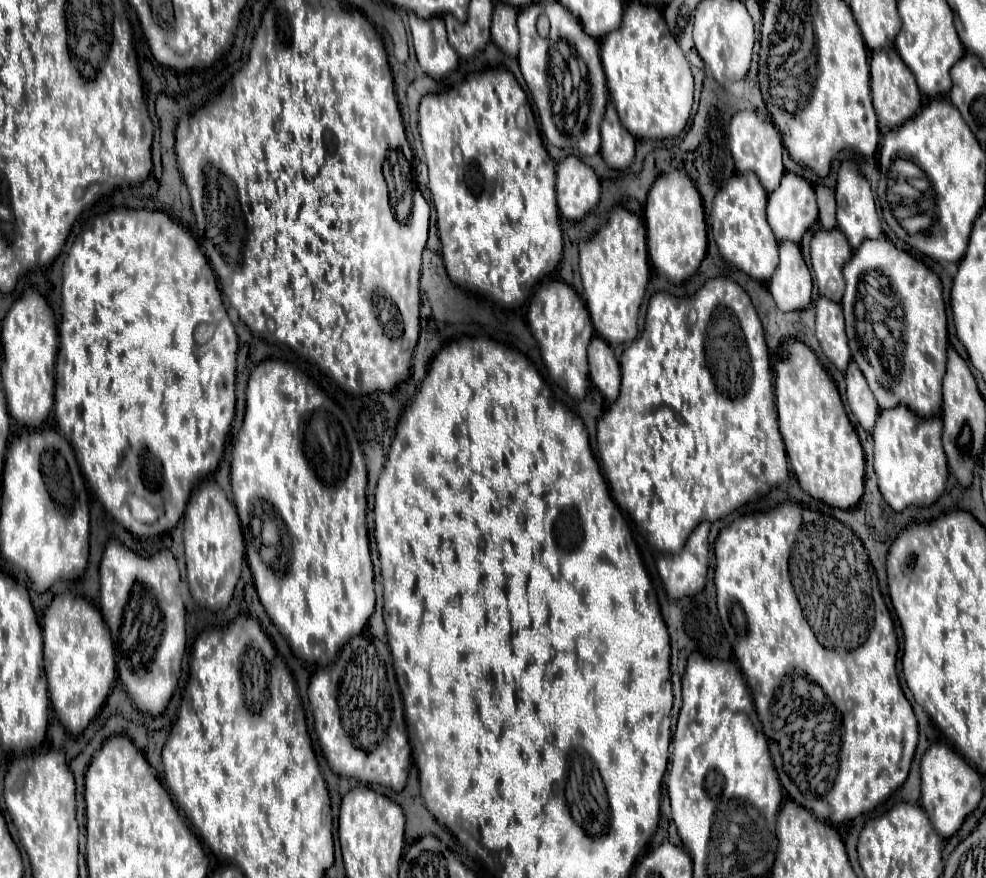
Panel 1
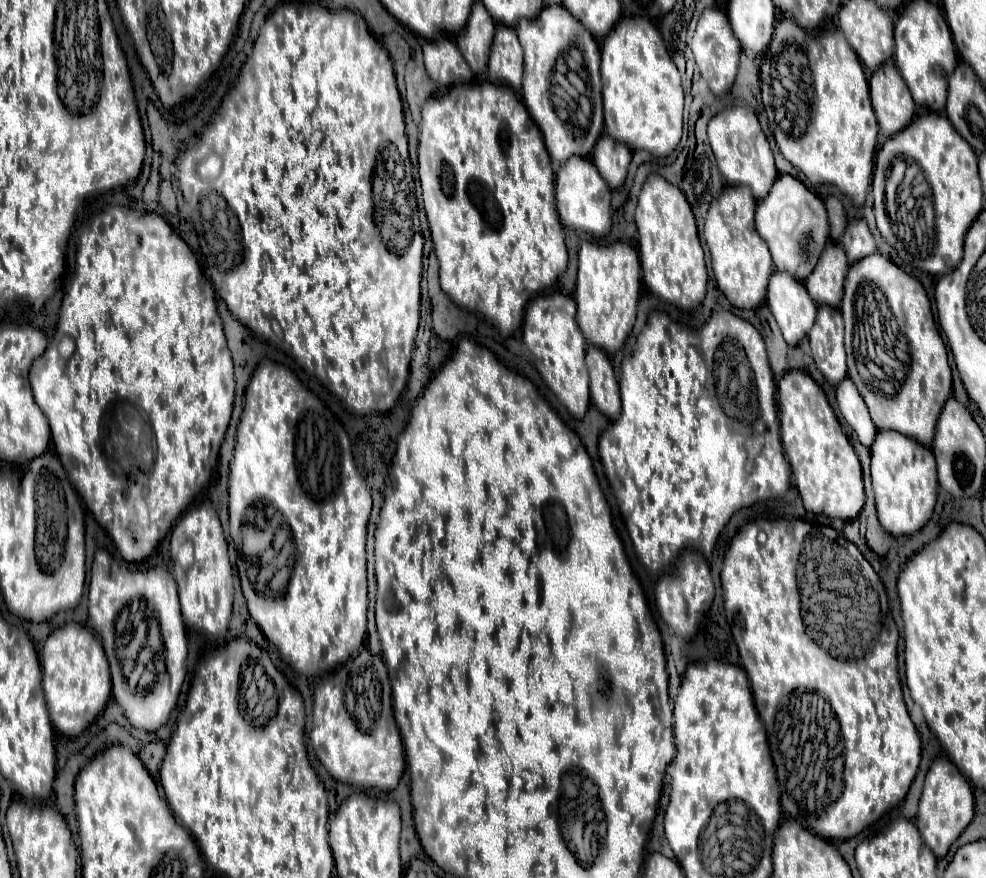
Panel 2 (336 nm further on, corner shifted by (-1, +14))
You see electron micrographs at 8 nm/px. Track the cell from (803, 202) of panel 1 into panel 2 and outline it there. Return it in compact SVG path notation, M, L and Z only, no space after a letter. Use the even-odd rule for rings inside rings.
M781 174L771 192L757 204L755 226L761 238L769 244L775 268L791 272L799 280L805 280L811 274L829 240L829 222L823 200L789 174Z

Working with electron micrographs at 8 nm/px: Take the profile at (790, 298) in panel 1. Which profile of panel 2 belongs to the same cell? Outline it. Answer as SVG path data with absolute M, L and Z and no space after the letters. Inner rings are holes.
M775 270L769 278L767 304L787 340L787 344L799 344L811 330L817 318L817 306L811 300L803 282L789 272Z

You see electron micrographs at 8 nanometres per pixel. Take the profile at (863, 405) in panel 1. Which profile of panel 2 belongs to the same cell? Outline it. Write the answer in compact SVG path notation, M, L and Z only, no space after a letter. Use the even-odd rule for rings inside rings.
M849 376L837 386L837 404L839 404L839 410L841 410L843 418L847 420L847 424L855 430L859 442L863 446L871 446L875 440L875 434L877 434L877 428L867 412L867 404L865 404L863 396L859 394L859 390L855 388L855 384Z

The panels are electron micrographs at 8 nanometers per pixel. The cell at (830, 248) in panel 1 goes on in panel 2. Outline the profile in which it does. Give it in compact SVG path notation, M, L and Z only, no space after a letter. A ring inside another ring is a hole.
M829 240L817 266L805 280L805 288L815 300L815 304L827 304L837 308L841 304L843 284L847 276L847 256L839 242Z

